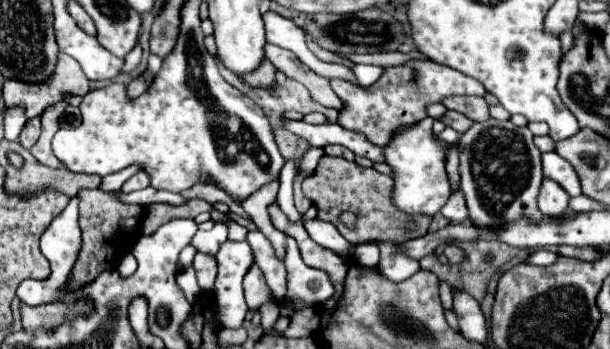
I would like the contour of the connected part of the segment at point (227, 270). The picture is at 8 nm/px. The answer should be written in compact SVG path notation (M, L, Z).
M227 240L219 248L215 259L217 269L219 269L214 283L214 294L217 295L217 307L219 307L217 324L222 328L237 329L242 326L249 310L245 297L243 297L243 277L247 275L249 267L254 264L253 252L247 241Z

